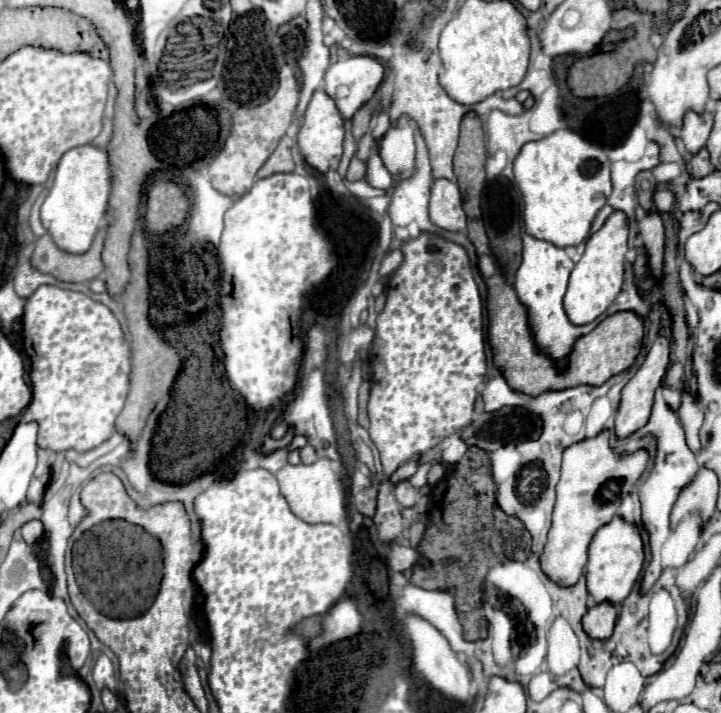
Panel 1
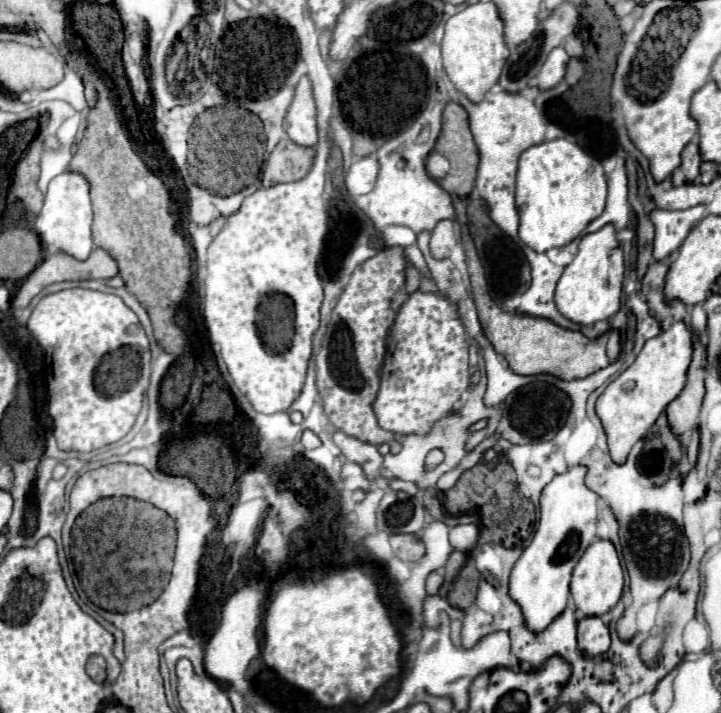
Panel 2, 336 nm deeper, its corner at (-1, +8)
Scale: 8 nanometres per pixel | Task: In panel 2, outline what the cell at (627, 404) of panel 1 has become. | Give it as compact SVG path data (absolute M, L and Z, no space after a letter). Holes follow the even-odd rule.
M676 321L670 329L662 331L658 337L648 339L642 351L638 353L636 361L620 375L616 377L604 393L596 401L596 415L600 417L610 457L614 463L622 465L636 441L640 441L648 429L656 423L660 413L680 395L680 391L686 385L686 371L692 361L692 343L694 343L696 331L686 327L682 321Z

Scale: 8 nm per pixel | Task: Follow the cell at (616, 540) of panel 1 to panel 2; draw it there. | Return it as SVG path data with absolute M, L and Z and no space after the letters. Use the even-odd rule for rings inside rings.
M598 539L586 549L578 565L574 567L572 581L570 581L570 595L574 599L574 605L586 617L600 617L618 603L622 595L622 587L624 587L624 573L622 573L622 565L620 565L614 545L610 541Z

